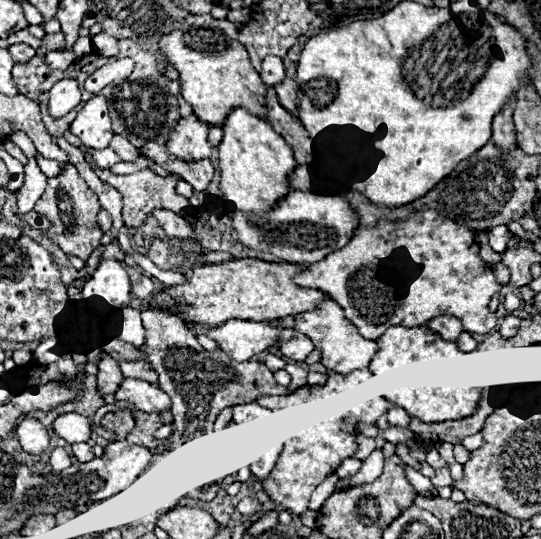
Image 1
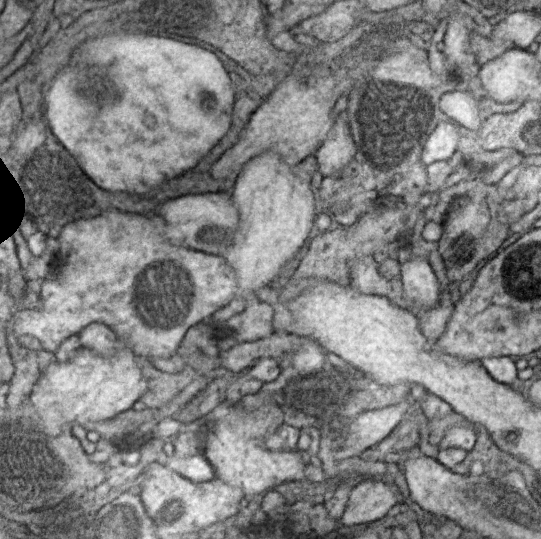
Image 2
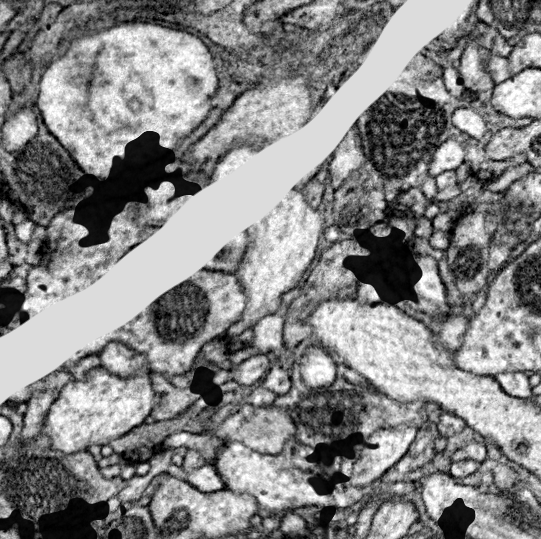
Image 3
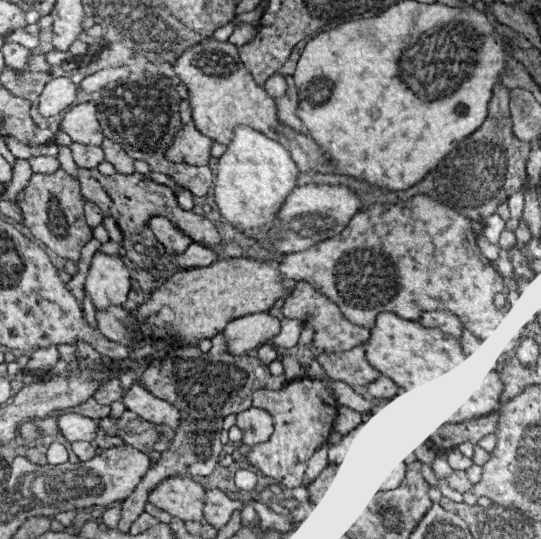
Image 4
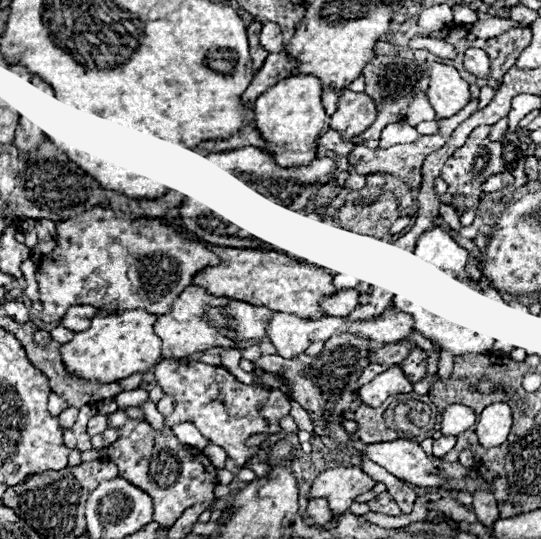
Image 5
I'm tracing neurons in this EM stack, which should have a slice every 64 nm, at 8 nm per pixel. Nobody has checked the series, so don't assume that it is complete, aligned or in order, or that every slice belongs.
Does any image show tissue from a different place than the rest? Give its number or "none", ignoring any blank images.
none

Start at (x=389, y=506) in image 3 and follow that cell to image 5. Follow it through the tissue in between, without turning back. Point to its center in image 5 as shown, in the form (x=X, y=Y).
(x=340, y=486)

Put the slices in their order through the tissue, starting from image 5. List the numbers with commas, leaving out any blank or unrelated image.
5, 1, 4, 2, 3

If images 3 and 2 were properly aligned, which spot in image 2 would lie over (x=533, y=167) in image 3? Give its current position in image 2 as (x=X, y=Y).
(x=525, y=158)

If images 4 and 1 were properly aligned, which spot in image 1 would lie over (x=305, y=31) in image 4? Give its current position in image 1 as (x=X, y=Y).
(x=311, y=25)

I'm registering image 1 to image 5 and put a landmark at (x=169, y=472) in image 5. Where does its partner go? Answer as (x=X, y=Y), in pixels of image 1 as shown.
(x=364, y=507)

